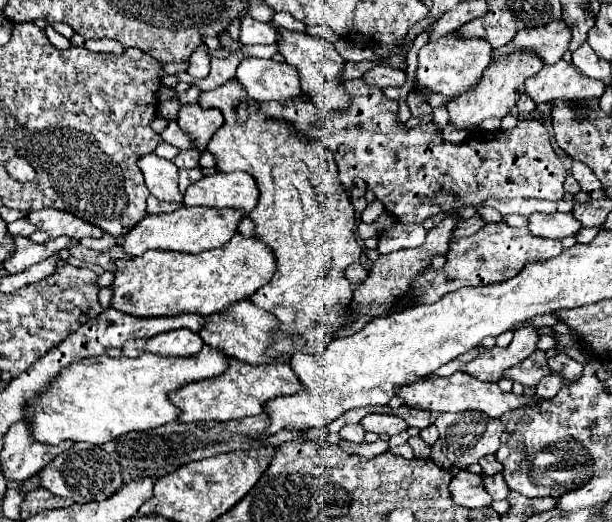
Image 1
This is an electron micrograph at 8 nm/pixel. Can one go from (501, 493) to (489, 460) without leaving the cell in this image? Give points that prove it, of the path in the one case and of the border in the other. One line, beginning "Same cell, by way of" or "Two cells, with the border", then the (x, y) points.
Two cells, with the border (485, 476), (495, 475), (496, 473), (503, 472)

